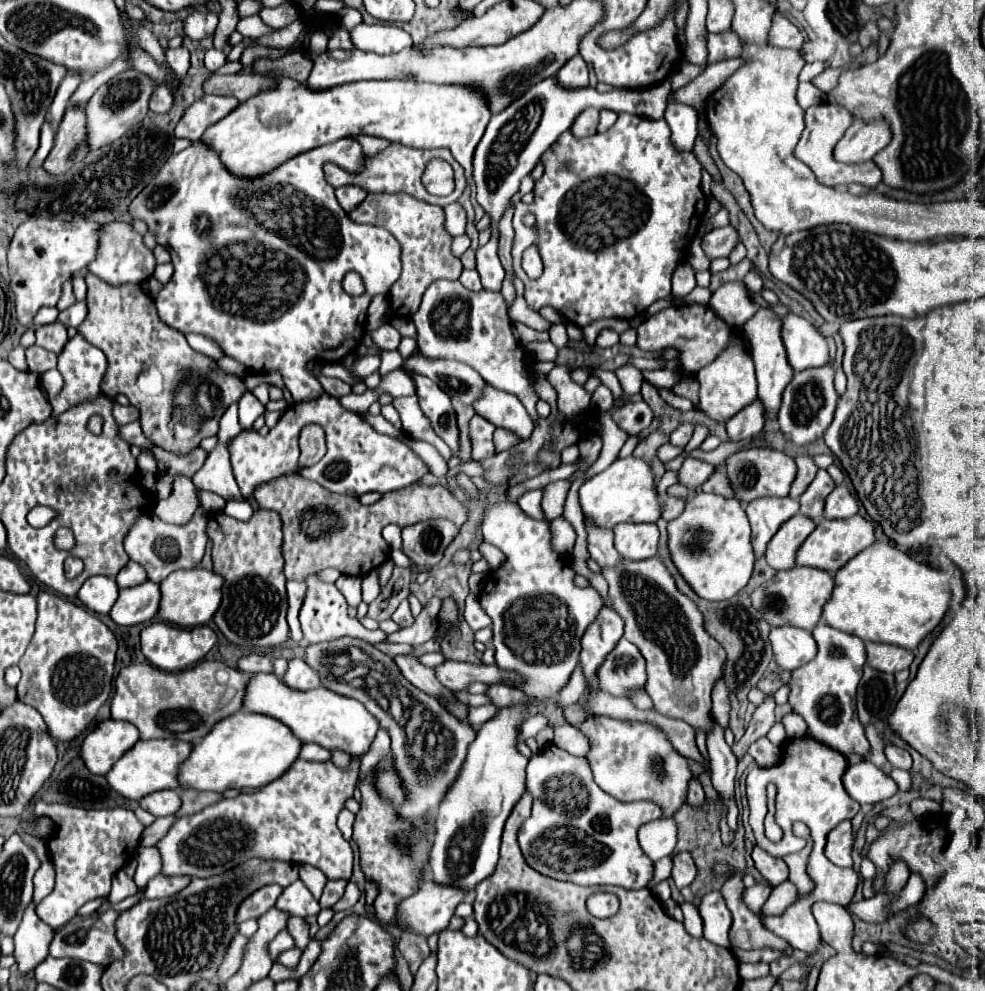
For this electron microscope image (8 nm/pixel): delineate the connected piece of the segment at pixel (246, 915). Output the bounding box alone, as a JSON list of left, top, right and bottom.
[236,885,282,923]

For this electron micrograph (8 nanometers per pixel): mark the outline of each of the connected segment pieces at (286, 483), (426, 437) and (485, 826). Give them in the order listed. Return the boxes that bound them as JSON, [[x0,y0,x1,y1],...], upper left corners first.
[[254,475,466,581],[392,395,452,461],[430,703,530,891]]

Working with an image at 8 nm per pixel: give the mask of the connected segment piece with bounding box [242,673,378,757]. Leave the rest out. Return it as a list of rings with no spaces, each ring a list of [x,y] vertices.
[[[256,673],[250,677],[250,685],[244,691],[242,709],[248,713],[260,713],[280,719],[302,743],[318,743],[326,749],[344,749],[350,755],[364,755],[378,731],[378,721],[356,701],[326,687],[312,691],[292,691],[274,673]]]

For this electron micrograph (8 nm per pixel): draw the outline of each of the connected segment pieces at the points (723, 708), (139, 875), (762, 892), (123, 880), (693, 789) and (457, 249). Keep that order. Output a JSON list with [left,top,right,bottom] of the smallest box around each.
[[712,679,730,727],[134,845,162,887],[744,885,770,919],[108,869,136,903],[688,777,704,807],[451,234,471,258]]

